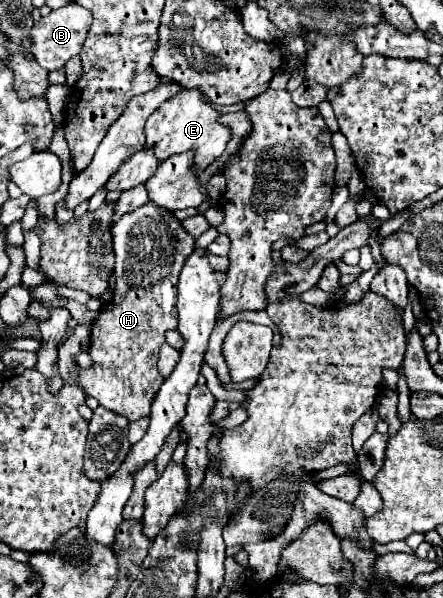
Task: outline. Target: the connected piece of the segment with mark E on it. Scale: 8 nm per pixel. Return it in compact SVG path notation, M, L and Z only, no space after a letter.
M182 89L146 121L146 149L154 151L158 163L174 153L194 151L194 171L202 173L216 157L224 153L230 139L230 129L218 123L218 115L220 113L206 103L206 97L198 89Z

